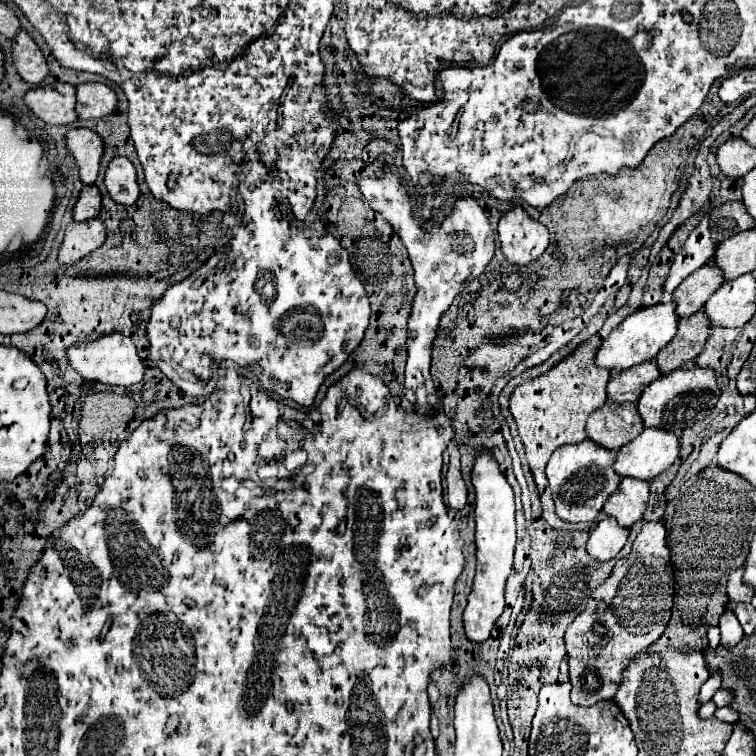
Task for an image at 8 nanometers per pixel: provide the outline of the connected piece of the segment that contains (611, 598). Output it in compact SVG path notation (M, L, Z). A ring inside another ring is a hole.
M647 522L637 534L631 554L623 560L617 560L611 576L605 580L605 584L593 590L587 608L565 630L569 678L573 684L571 700L577 706L593 706L601 700L613 698L623 682L623 670L665 632L669 616L671 616L673 592L675 592L673 568L669 560L671 556L669 556L665 538L667 538L667 532L661 522Z

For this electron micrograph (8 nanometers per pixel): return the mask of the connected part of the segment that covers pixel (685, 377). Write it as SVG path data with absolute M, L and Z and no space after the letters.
M701 366L677 368L665 376L659 376L643 390L639 398L639 414L645 426L663 426L665 430L681 436L685 428L711 414L711 410L717 406L719 396L721 390L717 386L713 368L701 368Z

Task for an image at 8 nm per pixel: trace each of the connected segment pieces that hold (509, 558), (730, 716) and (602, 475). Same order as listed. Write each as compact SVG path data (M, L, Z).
M481 450L475 468L473 468L473 486L477 494L475 504L475 542L477 542L477 574L475 584L469 594L467 608L463 612L465 622L465 636L471 642L485 642L491 636L491 630L505 608L505 582L513 566L513 550L515 550L515 502L513 490L505 480L503 472L499 470L497 462L487 450Z
M729 707L718 708L714 716L720 721L730 723L732 725L737 725L739 722L738 713Z
M593 440L581 444L565 444L557 448L547 464L547 478L553 490L555 512L565 522L593 522L603 510L605 500L619 488L621 476L613 470L615 452L605 450Z

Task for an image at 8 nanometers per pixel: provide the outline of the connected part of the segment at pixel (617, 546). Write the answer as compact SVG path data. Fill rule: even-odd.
M609 516L597 522L595 528L591 530L587 550L595 560L601 560L601 562L611 560L621 552L621 548L627 542L627 536L629 536L629 530L619 526L617 520Z

